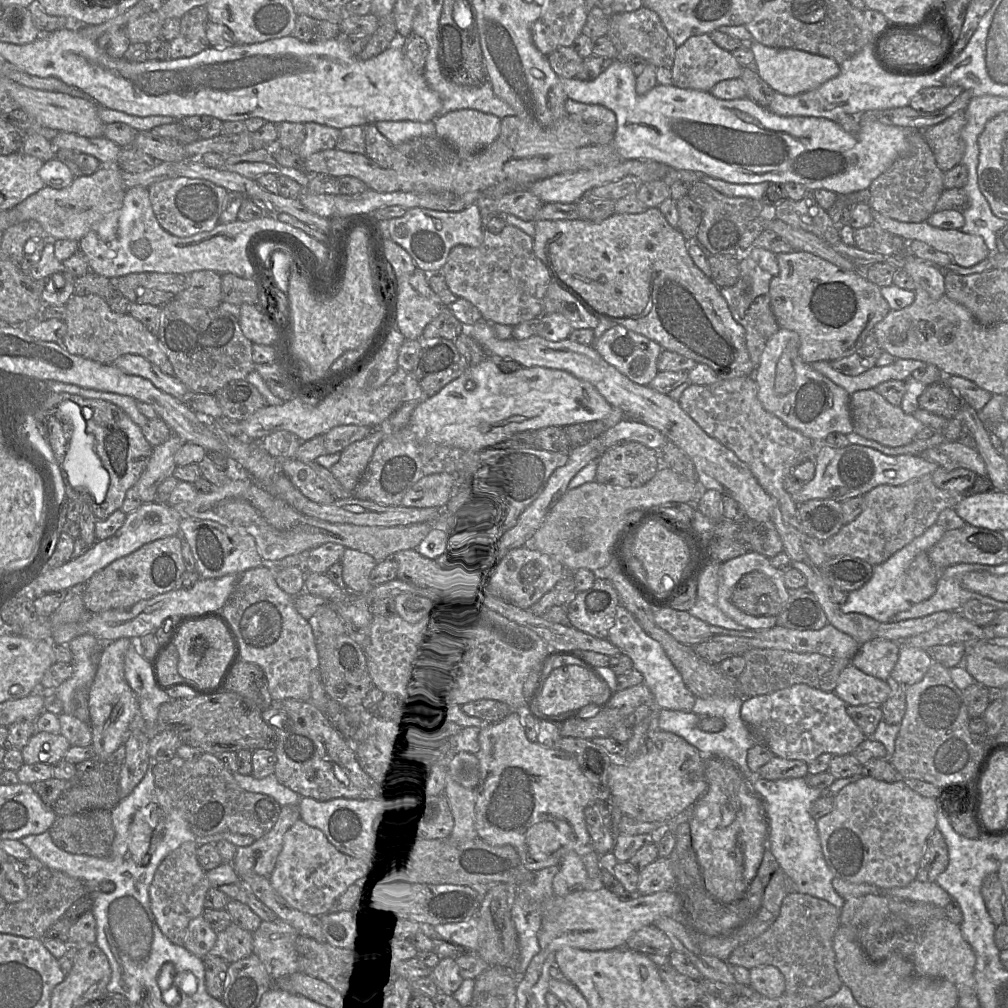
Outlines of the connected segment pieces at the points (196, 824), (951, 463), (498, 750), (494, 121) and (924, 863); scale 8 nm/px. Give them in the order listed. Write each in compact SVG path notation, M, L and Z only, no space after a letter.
M203 753L196 761L175 756L167 762L154 764L152 772L155 785L170 797L197 839L229 832L258 840L279 818L282 806L268 795L243 789L218 755Z
M959 441L943 442L938 446L924 450L919 456L946 470L965 468L973 471L977 476L987 475L986 465L978 451Z
M511 711L501 721L484 724L478 742L479 751L475 755L479 762L479 782L473 793L475 829L479 838L492 846L514 847L524 867L533 872L560 865L569 851L582 853L590 848L585 809L593 803L593 785L572 755L531 742L525 733L521 711Z
M474 109L448 112L434 119L436 135L462 154L489 146L499 135L501 119Z
M936 827L926 840L916 879L922 882L934 882L947 865L947 844L943 834Z

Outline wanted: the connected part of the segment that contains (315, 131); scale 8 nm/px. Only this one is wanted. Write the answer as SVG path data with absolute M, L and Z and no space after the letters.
M315 122L304 123L305 138L302 143L293 151L303 160L310 155L336 147L340 130L328 125Z

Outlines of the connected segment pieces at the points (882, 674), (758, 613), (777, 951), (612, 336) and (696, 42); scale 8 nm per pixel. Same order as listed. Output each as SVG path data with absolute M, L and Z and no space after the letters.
M873 639L860 645L851 663L866 674L888 681L899 658L900 644Z
M759 571L747 572L738 580L730 601L741 612L753 617L778 617L784 608L775 584Z
M789 892L783 899L776 921L761 935L735 948L728 958L731 965L754 967L772 965L785 978L785 992L805 995L817 1003L839 991L843 985L835 966L833 937L840 926L841 909L824 899Z
M614 325L592 346L603 359L639 385L648 385L657 375L657 361L662 347L647 337Z
M709 34L695 35L677 47L672 67L673 85L682 89L710 91L718 82L740 78L743 67L731 52L717 46Z

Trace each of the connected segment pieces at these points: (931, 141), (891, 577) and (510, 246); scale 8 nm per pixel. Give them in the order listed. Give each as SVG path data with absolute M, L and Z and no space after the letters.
M965 110L923 130L922 135L934 153L937 166L946 172L958 165L965 152L961 131L966 123Z
M935 523L885 562L875 565L871 579L858 590L848 593L846 602L840 605L842 612L861 613L880 623L888 623L897 613L910 609L913 604L904 597L905 571L920 552L928 552L944 533L945 530Z
M506 225L504 229L493 234L483 228L483 242L479 247L456 245L448 255L441 269L446 283L453 294L471 302L478 308L483 321L490 324L515 326L543 315L543 298L552 281L551 274L542 261L536 257L533 238L519 228Z

